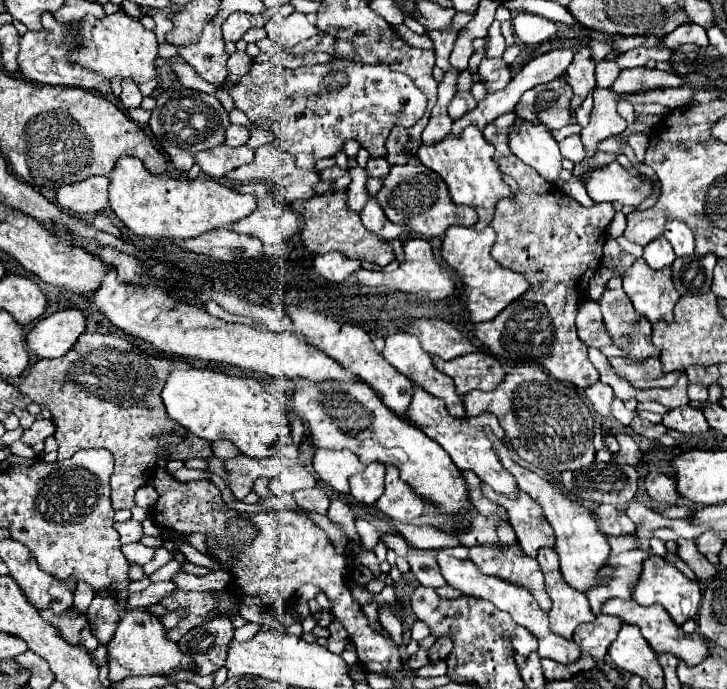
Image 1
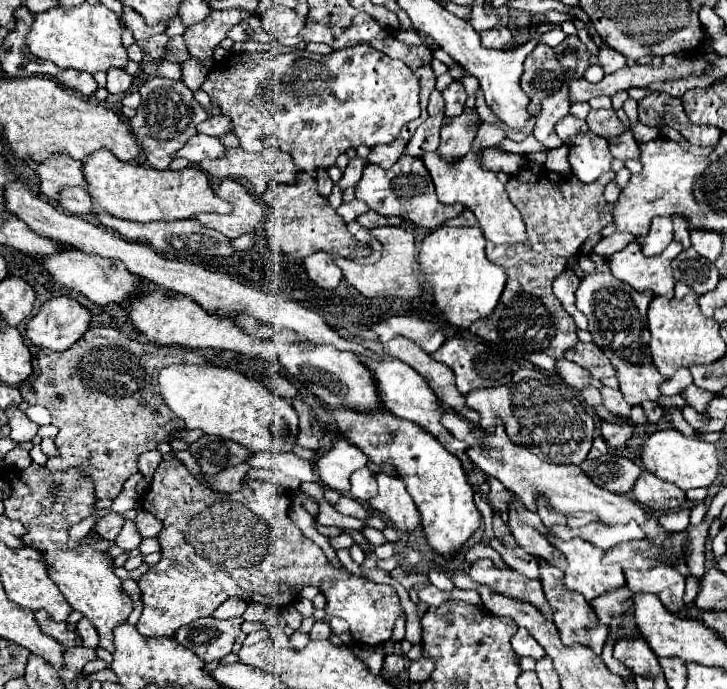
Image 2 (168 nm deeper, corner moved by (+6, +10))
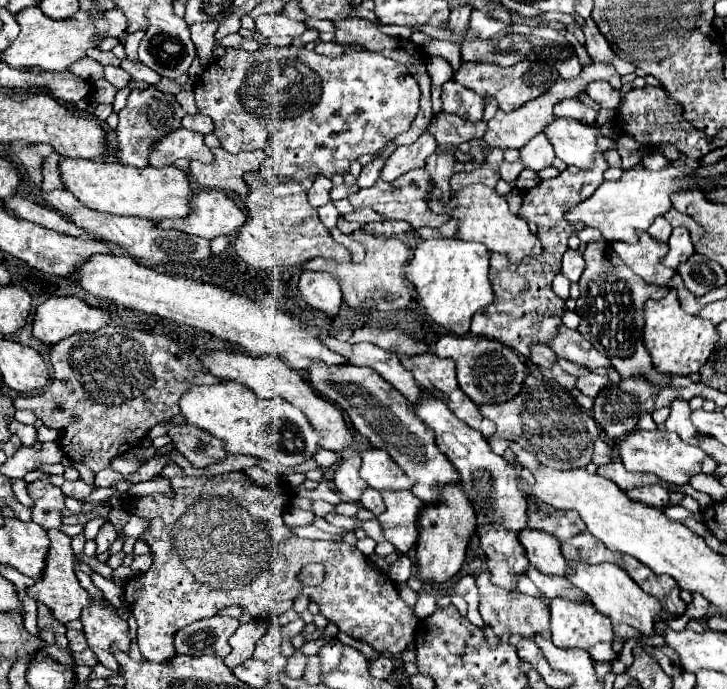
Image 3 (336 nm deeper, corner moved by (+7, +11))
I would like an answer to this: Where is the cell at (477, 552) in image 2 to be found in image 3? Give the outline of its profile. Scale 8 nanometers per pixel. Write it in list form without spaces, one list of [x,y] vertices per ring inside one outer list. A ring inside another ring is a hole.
[[[524,574],[524,576],[520,576],[518,578],[518,592],[522,592],[522,594],[528,594],[528,596],[542,596],[542,602],[548,606],[550,604],[550,600],[548,598],[544,598],[544,594],[530,582],[530,578]]]

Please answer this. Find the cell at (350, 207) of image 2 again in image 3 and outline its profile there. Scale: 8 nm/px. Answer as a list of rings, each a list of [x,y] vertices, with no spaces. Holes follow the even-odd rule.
[[[364,208],[364,210],[354,210],[354,212],[350,212],[350,214],[346,214],[344,216],[346,220],[354,220],[354,222],[358,222],[358,224],[368,224],[368,222],[382,222],[384,218],[378,216],[376,212],[372,212],[370,208]]]

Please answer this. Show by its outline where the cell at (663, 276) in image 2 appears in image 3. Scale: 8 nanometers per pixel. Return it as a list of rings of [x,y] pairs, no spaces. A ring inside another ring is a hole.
[[[642,232],[636,244],[614,242],[612,246],[616,254],[626,262],[626,266],[648,284],[666,286],[666,282],[674,276],[674,270],[666,268],[660,262],[660,258],[668,252],[668,244],[660,244],[658,240],[652,240],[648,232]]]

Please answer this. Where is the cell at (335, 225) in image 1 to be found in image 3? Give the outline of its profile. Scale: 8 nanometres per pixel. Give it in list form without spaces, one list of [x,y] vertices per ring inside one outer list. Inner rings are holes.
[[[256,172],[244,174],[250,192],[244,198],[244,206],[248,210],[248,222],[232,236],[230,244],[236,254],[254,268],[272,270],[278,266],[298,266],[316,256],[332,258],[332,260],[348,260],[350,254],[342,248],[328,232],[328,228],[318,220],[316,210],[308,204],[306,192],[296,182],[282,182],[274,188],[260,182]]]

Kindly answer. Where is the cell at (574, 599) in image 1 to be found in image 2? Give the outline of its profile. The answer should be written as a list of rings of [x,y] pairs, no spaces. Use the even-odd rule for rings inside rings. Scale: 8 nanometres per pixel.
[[[537,557],[539,561],[539,569],[541,569],[541,583],[543,583],[543,591],[545,591],[545,597],[553,609],[553,621],[559,629],[559,635],[561,635],[561,641],[565,645],[571,645],[571,643],[581,643],[581,645],[587,645],[591,647],[595,653],[601,653],[603,649],[603,643],[607,639],[607,633],[609,633],[609,627],[607,625],[601,625],[593,613],[593,607],[585,601],[585,597],[581,597],[581,593],[577,591],[569,591],[565,589],[563,585],[563,571],[555,565],[549,565],[547,561],[543,561],[541,557]]]

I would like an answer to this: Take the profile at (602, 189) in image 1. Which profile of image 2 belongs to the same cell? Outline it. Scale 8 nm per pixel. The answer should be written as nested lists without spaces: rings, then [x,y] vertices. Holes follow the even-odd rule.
[[[593,133],[573,137],[573,145],[569,145],[571,167],[573,175],[579,177],[583,183],[597,181],[603,173],[611,171],[613,155],[609,151],[609,143],[603,137]]]

